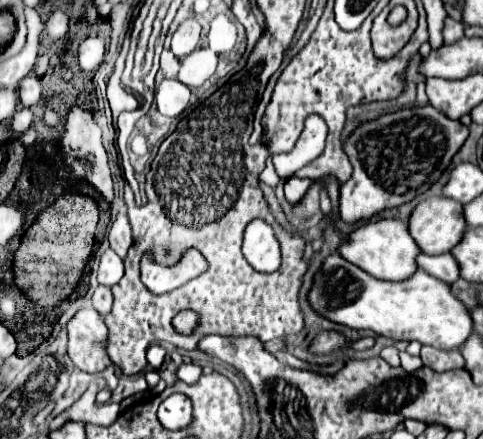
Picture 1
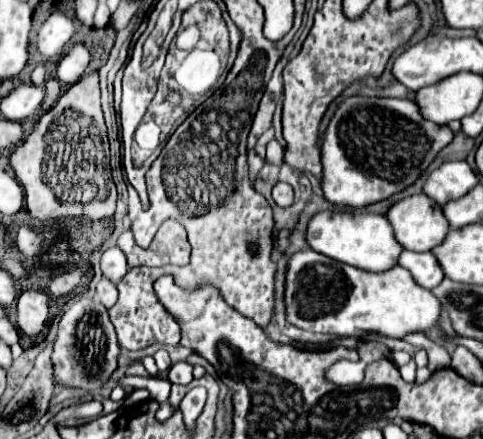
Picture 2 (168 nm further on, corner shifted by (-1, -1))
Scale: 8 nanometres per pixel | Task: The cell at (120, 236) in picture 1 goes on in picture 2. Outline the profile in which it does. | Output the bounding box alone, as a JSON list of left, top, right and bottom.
[117,219,191,267]

